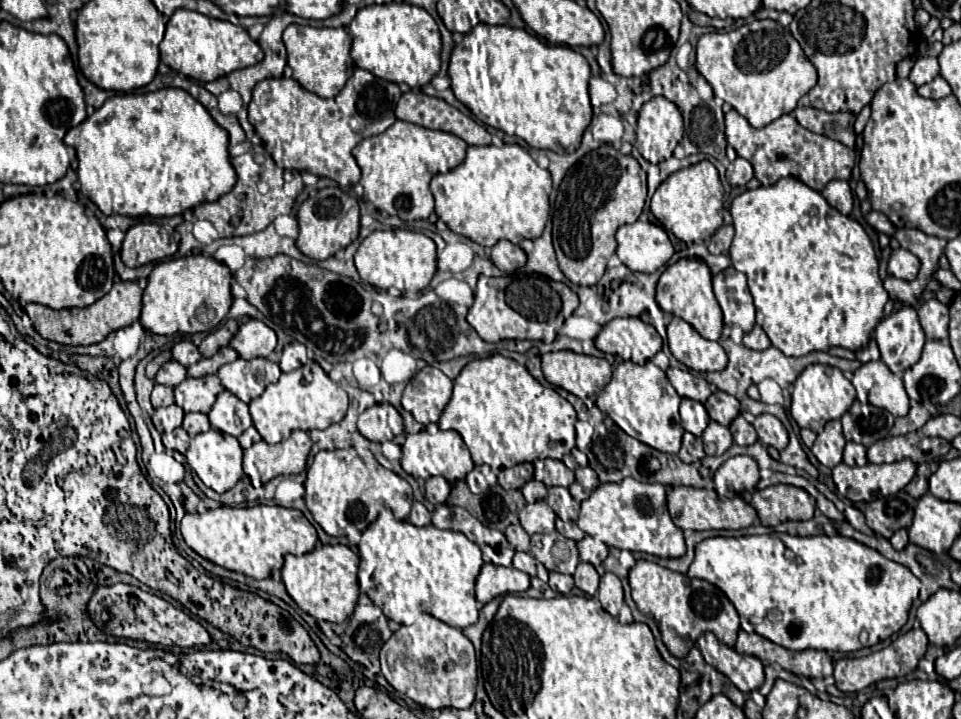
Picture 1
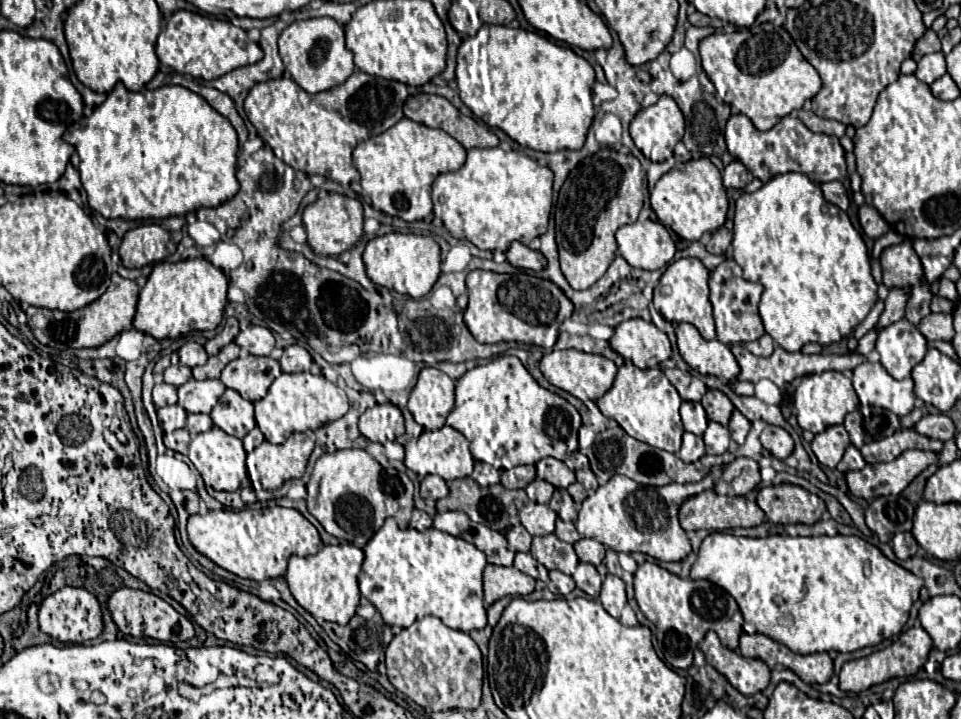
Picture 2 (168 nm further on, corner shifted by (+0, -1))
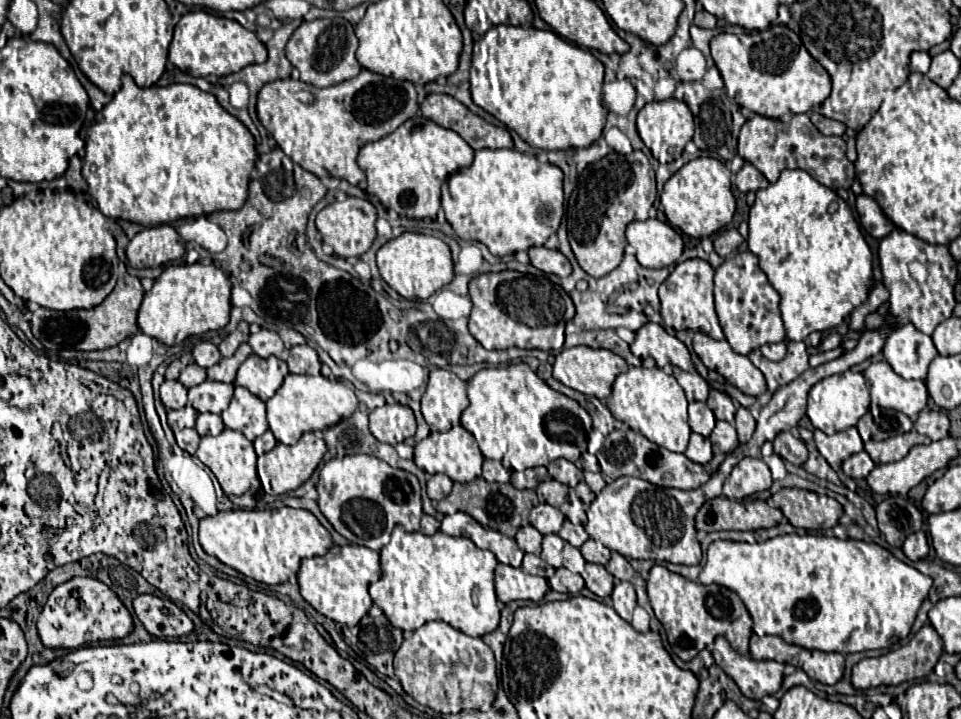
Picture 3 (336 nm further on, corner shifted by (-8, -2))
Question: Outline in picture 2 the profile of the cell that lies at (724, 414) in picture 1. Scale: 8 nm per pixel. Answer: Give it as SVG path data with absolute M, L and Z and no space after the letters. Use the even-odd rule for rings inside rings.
M708 390L702 398L702 406L710 420L714 420L722 426L728 426L734 404L730 402L730 398L726 398L726 394L722 394L720 390Z

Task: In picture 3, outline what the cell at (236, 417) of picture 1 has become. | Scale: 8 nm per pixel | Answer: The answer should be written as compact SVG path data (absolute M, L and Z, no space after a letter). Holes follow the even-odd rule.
M236 387L228 409L222 411L222 419L228 429L244 433L250 441L268 431L266 405L246 387Z

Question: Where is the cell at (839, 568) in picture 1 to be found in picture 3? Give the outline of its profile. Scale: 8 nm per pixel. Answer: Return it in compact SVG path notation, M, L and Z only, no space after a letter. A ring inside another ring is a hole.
M788 533L762 543L714 541L708 547L708 561L700 571L700 583L716 583L738 593L746 605L756 635L778 635L786 643L804 649L856 653L884 649L908 637L922 601L928 597L932 579L896 559L888 549L854 539L838 539L820 533Z

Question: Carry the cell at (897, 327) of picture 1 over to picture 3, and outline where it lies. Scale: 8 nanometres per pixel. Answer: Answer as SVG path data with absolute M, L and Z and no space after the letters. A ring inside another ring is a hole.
M912 323L894 329L882 349L890 367L904 379L926 379L930 361L938 355L932 339Z

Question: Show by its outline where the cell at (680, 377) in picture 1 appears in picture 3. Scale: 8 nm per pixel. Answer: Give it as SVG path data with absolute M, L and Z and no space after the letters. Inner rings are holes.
M674 367L674 377L678 379L678 383L682 385L688 401L706 401L708 397L708 381L702 379L698 373L688 373L688 371L682 371L678 367Z

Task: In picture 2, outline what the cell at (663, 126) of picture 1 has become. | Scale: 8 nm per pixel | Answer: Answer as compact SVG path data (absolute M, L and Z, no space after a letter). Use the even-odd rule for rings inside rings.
M660 96L656 104L642 108L634 116L630 136L648 160L664 162L684 136L684 116L678 104L668 96Z

